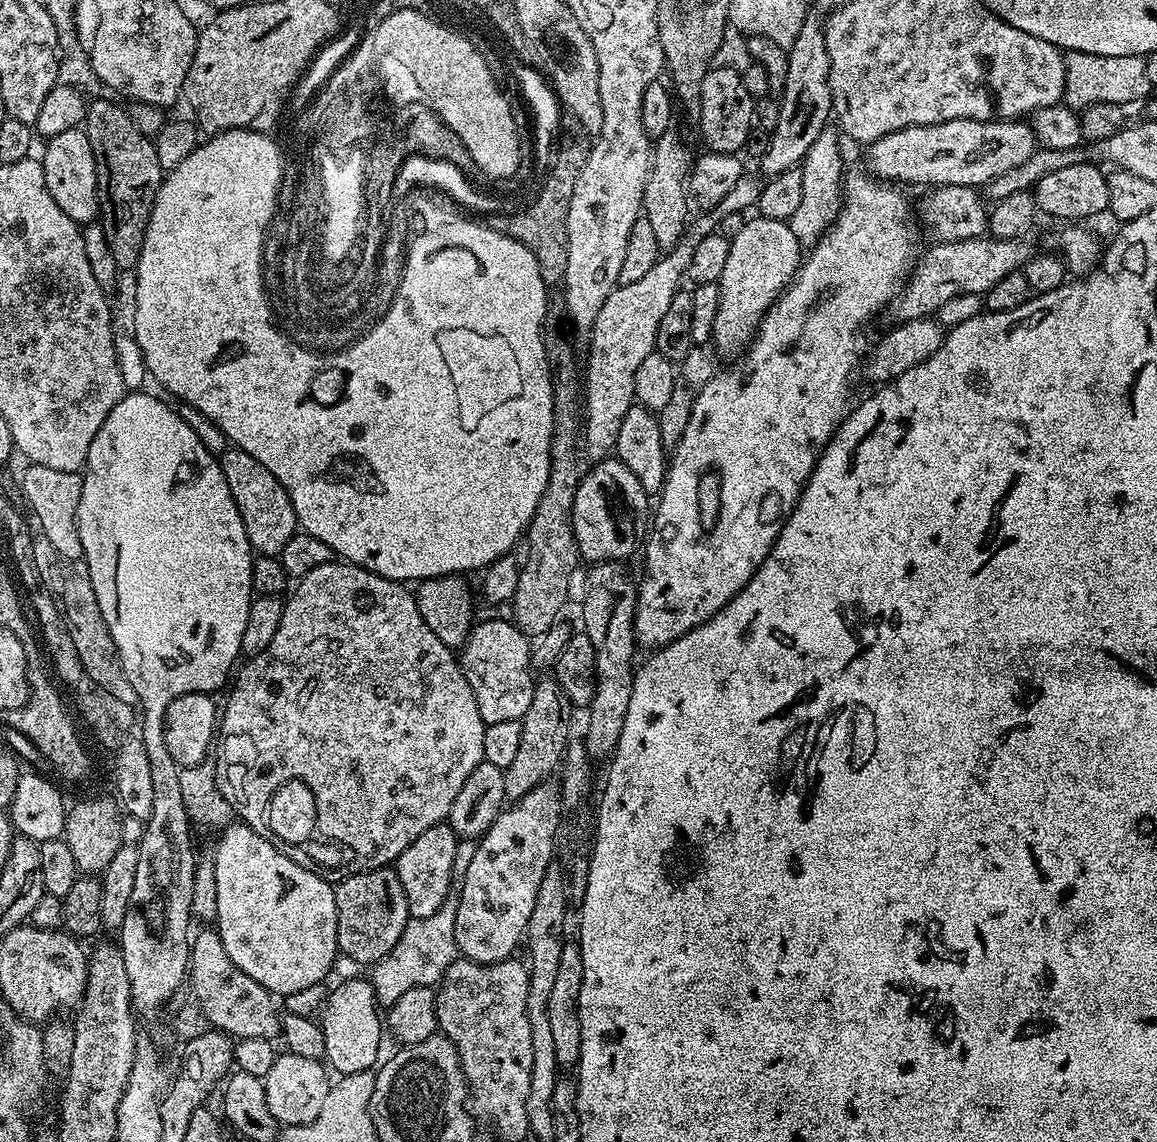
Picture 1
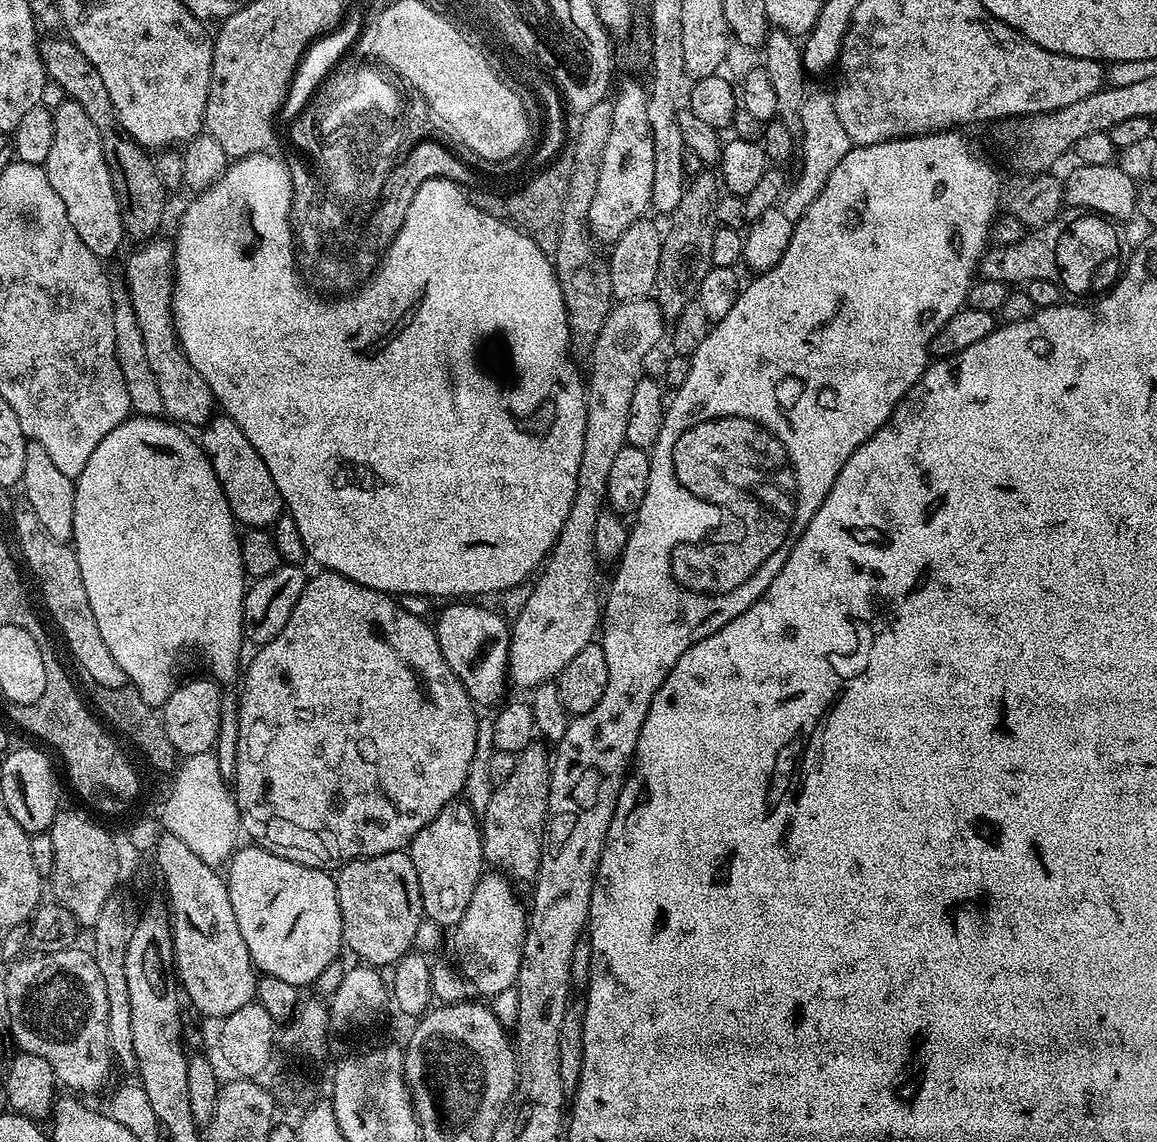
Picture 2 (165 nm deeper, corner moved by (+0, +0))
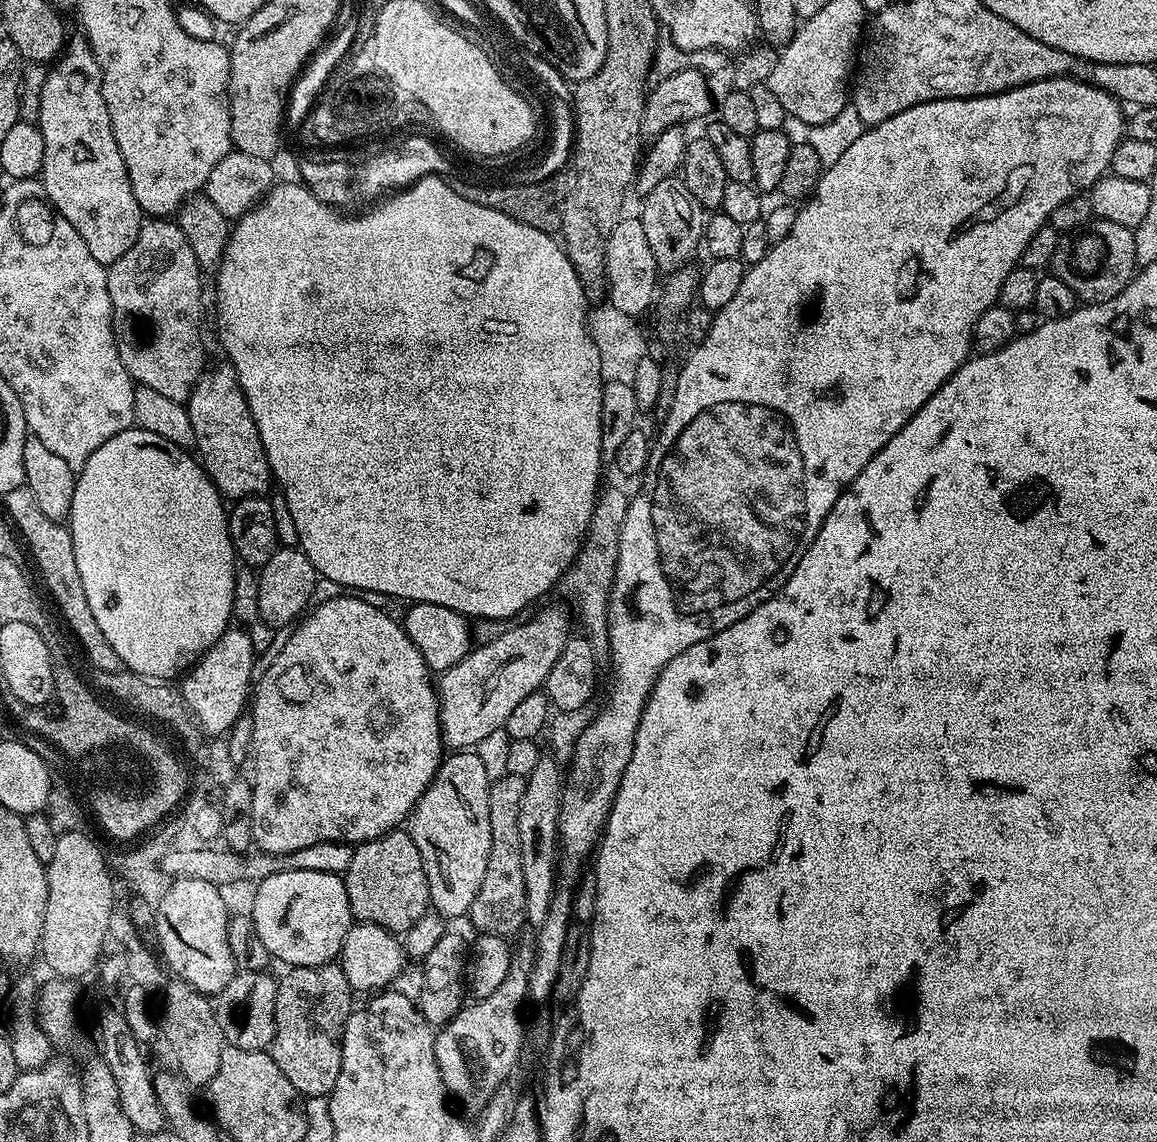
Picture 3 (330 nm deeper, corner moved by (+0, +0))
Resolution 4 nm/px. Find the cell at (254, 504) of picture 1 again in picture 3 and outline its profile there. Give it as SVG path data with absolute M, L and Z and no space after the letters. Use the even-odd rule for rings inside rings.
M221 362L217 368L205 367L188 395L186 407L190 426L194 426L198 459L221 497L235 502L248 496L264 496L274 484L272 467L232 365Z

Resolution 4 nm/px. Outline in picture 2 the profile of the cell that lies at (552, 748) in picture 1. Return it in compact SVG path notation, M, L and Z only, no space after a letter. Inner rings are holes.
M534 742L516 756L514 770L493 787L489 805L479 821L484 859L513 882L535 881L544 845L544 822L548 818L548 783L552 777L550 752Z

